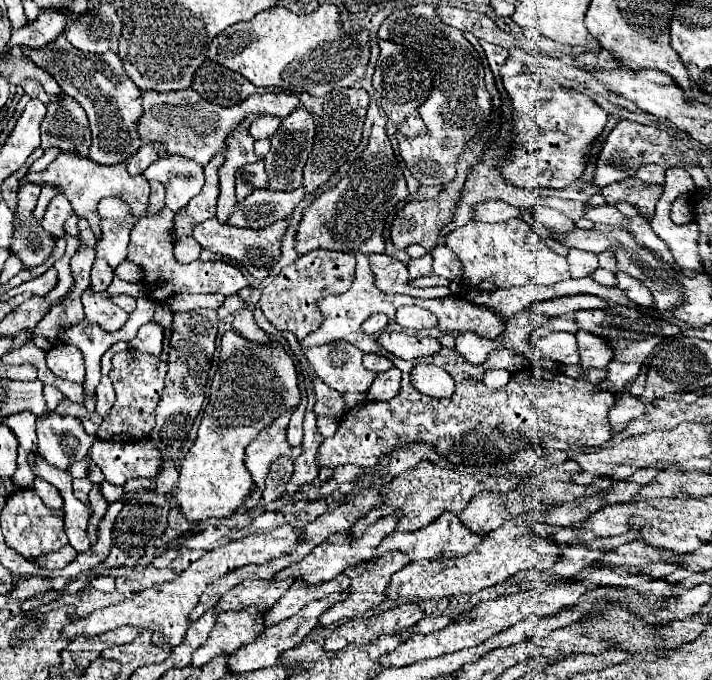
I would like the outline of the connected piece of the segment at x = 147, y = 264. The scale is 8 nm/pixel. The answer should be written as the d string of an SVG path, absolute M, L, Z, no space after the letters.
M164 208L158 216L142 218L132 230L132 240L128 246L128 260L136 262L144 270L144 288L146 296L154 302L164 302L166 298L182 292L220 292L222 296L232 296L240 288L248 286L248 280L242 276L242 272L226 262L192 262L192 264L176 264L172 260L172 222L174 222L174 212Z

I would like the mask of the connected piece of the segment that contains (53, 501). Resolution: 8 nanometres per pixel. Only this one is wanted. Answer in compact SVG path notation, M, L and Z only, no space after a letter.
M34 478L34 490L44 500L44 504L50 504L52 508L62 508L62 496L50 482L42 478Z

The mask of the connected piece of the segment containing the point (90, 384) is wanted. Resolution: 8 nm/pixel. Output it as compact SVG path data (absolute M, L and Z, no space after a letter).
M82 320L58 334L60 340L80 348L84 356L86 374L83 388L86 394L95 398L95 390L101 379L100 361L102 354L114 344L110 334L98 324Z

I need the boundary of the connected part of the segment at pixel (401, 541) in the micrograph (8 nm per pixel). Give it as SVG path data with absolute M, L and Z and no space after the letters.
M444 514L444 516L440 516L440 520L430 524L428 528L422 528L420 532L404 532L404 534L402 532L392 532L392 534L388 534L378 544L378 548L374 550L372 560L378 560L378 558L386 556L388 552L402 552L410 558L410 562L460 558L460 556L468 554L472 548L476 548L482 540L484 540L484 536L474 538L470 532L464 532L464 528L460 528L460 520L456 520L456 514Z

